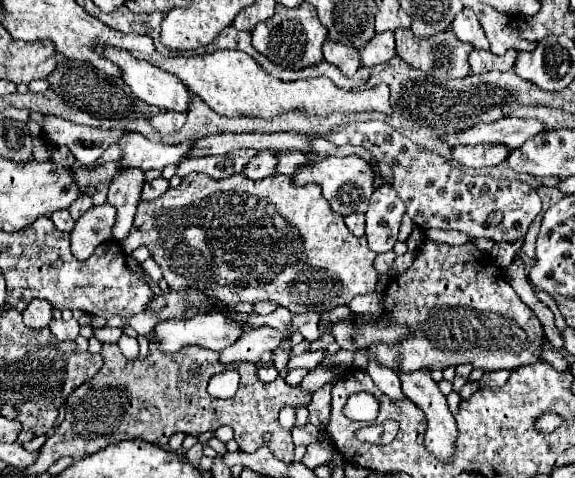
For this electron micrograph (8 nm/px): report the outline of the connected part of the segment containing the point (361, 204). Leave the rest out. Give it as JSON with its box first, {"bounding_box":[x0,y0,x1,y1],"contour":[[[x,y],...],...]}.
{"bounding_box":[294,155,376,215],"contour":[[[356,155],[316,159],[314,163],[302,167],[298,175],[294,175],[294,181],[300,183],[300,185],[320,183],[324,199],[330,203],[332,211],[336,211],[336,213],[340,213],[340,215],[366,213],[368,203],[370,203],[370,195],[374,193],[374,179],[376,179],[376,177],[374,177],[372,167],[370,167],[364,159],[360,159],[360,157],[356,157]]]}

